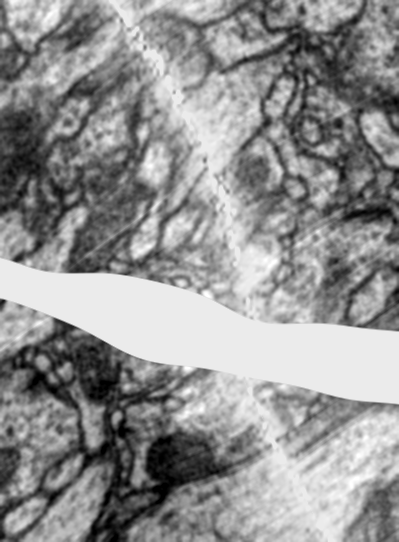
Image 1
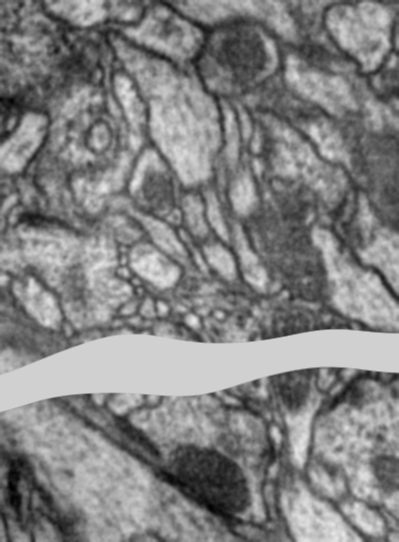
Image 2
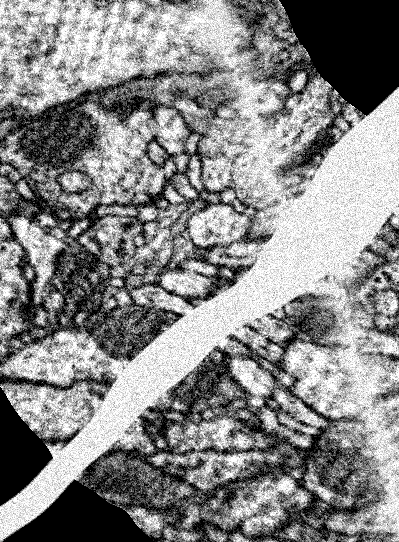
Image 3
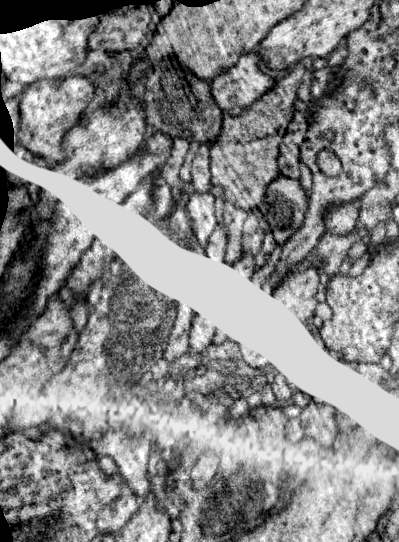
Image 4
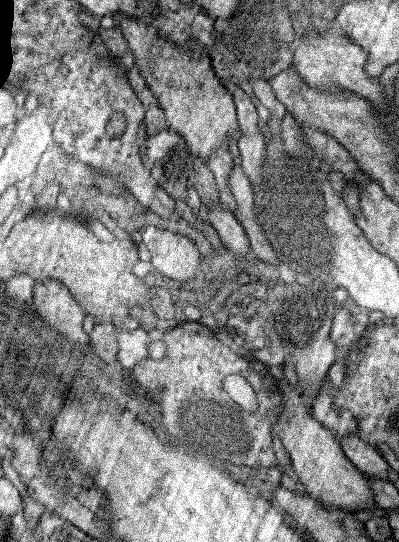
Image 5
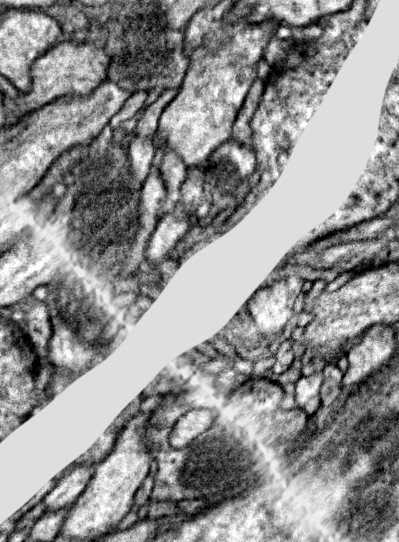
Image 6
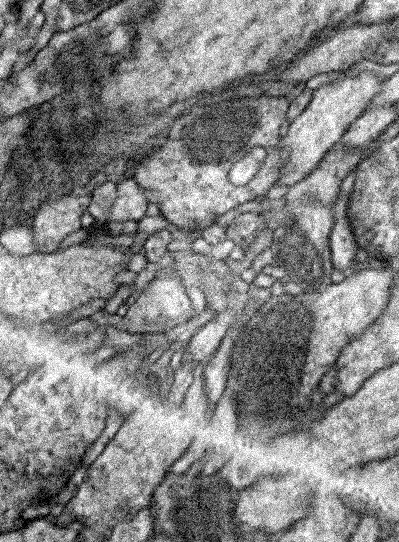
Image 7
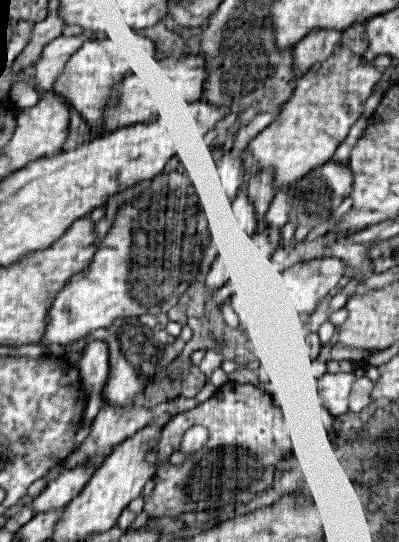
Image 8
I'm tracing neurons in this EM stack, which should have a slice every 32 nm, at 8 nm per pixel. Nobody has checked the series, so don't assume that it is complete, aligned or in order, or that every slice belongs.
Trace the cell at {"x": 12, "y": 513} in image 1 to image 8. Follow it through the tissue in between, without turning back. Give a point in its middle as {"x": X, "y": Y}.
{"x": 64, "y": 488}

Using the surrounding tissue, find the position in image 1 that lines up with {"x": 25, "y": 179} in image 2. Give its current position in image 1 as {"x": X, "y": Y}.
{"x": 383, "y": 175}

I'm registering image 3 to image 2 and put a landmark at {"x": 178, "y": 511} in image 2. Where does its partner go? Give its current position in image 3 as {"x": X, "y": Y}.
{"x": 50, "y": 88}

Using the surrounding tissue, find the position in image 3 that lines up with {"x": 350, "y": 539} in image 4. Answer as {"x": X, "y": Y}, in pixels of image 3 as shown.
{"x": 101, "y": 11}

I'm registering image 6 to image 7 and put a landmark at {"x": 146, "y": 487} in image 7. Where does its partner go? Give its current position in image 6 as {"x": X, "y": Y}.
{"x": 198, "y": 68}

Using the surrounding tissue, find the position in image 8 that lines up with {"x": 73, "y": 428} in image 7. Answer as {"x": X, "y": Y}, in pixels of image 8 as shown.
{"x": 383, "y": 149}

